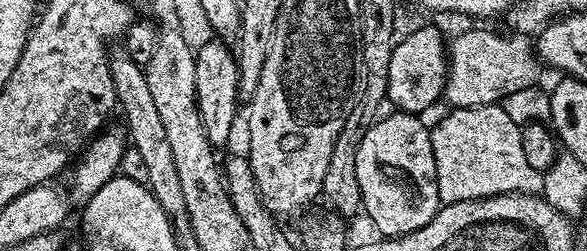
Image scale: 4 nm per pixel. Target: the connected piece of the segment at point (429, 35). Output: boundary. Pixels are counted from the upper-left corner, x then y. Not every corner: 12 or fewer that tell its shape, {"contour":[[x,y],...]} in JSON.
{"contour":[[434,24],[394,45],[388,103],[423,114],[447,85],[447,42]]}

